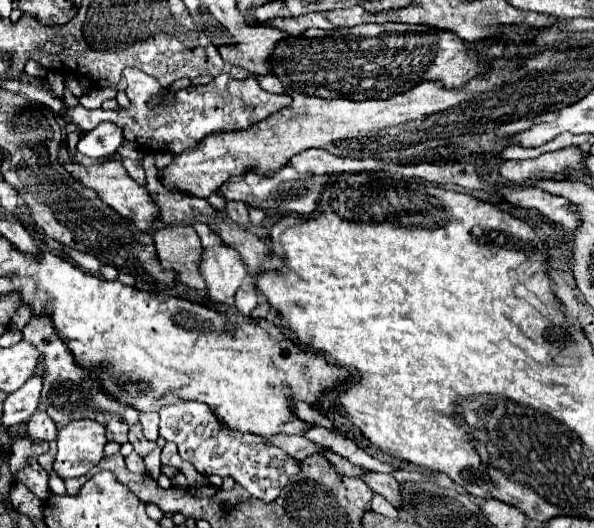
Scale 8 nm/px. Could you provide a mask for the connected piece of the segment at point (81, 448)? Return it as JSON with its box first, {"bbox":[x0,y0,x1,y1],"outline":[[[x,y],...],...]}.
{"bbox":[54,419,106,477],"outline":[[[90,419],[70,423],[58,431],[58,455],[54,471],[62,477],[86,475],[104,457],[106,429]]]}

